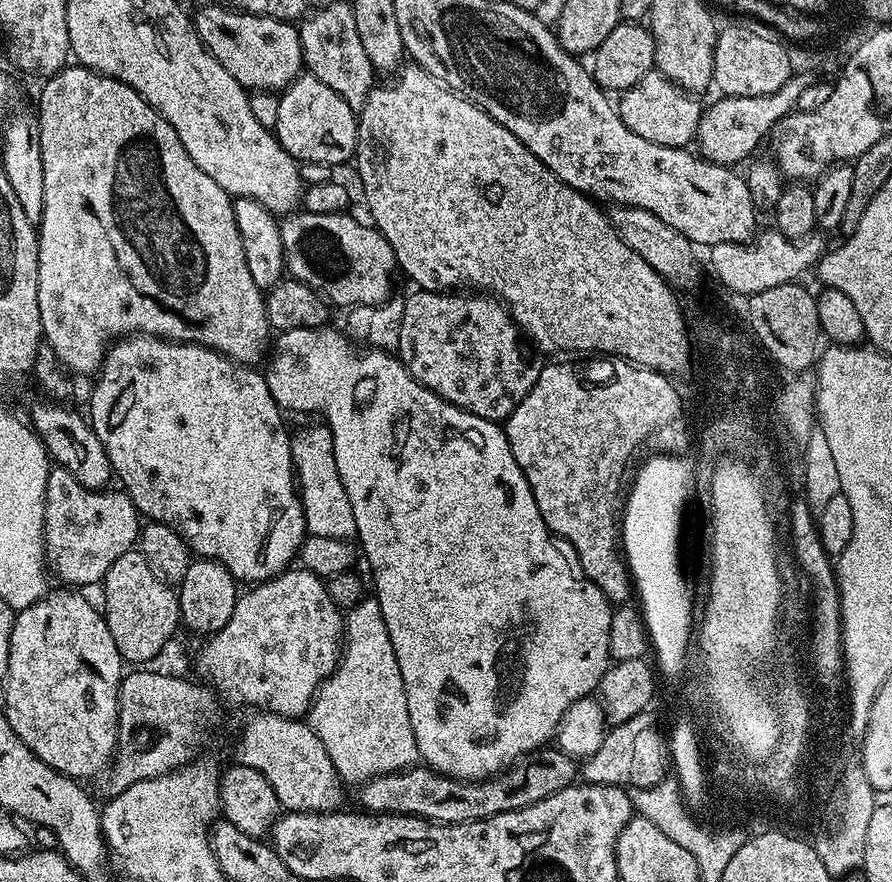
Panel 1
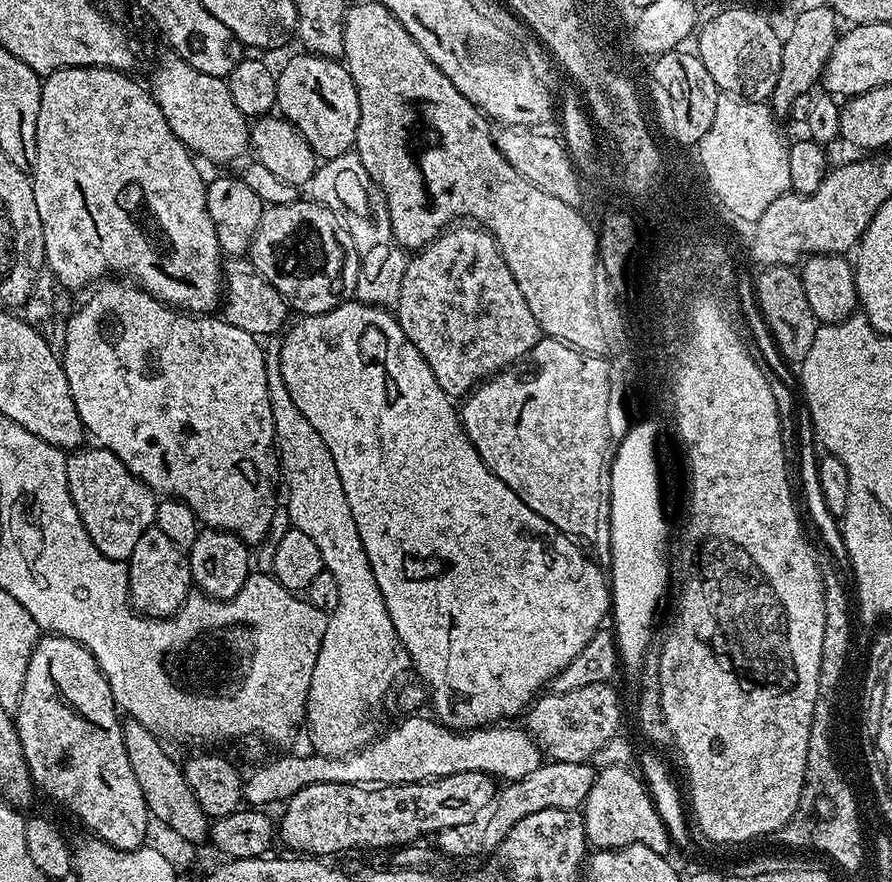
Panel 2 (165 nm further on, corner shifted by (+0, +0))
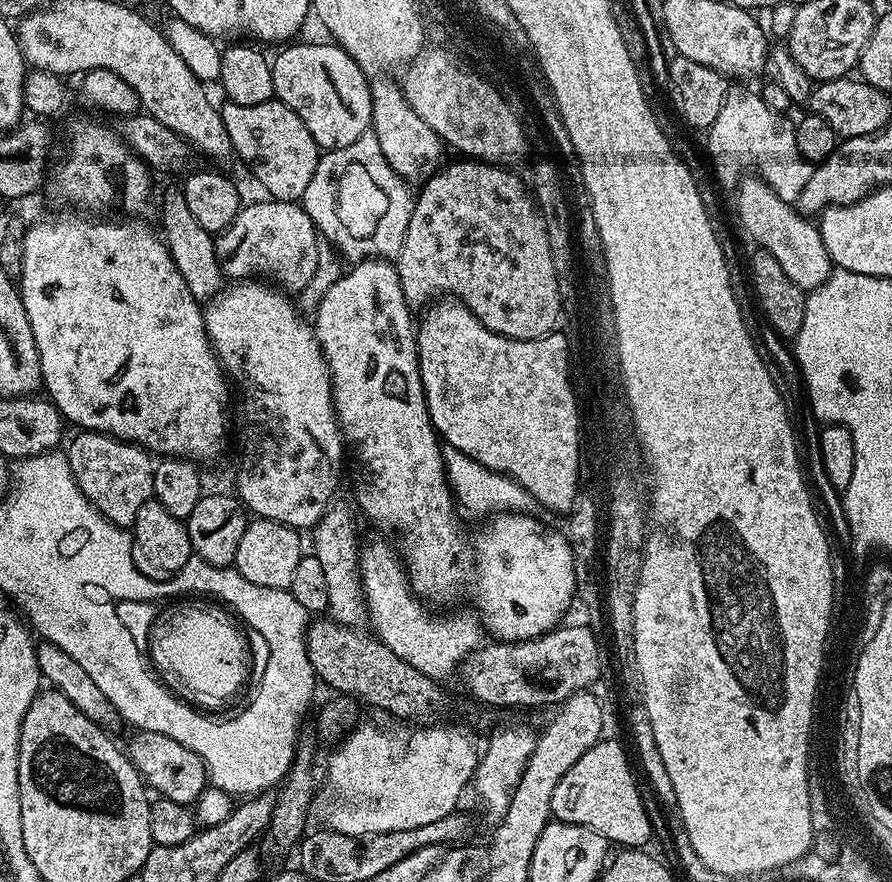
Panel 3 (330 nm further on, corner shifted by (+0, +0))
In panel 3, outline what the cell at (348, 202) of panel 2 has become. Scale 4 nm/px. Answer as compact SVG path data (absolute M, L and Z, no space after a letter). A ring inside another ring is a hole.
M369 130L362 134L362 138L358 138L358 142L333 148L321 155L314 170L314 178L310 178L310 186L306 186L302 203L321 237L333 245L345 261L359 262L400 255L402 242L406 238L406 226L410 226L414 192L393 170L390 162L386 162L382 146L378 146L378 138Z

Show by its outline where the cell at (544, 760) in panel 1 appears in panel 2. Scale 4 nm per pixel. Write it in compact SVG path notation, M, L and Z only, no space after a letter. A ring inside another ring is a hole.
M466 772L464 774L450 774L442 778L434 778L433 780L423 780L422 782L410 782L409 784L381 784L379 786L365 786L363 784L335 784L334 782L318 782L314 786L302 786L302 790L298 790L298 794L294 794L283 805L284 817L278 820L278 840L285 844L288 848L293 848L293 853L307 854L312 858L332 858L335 852L348 852L351 848L390 848L395 846L412 846L423 836L437 834L448 827L462 826L463 823L470 822L472 818L487 808L492 797L496 795L498 788L493 777L485 772Z

